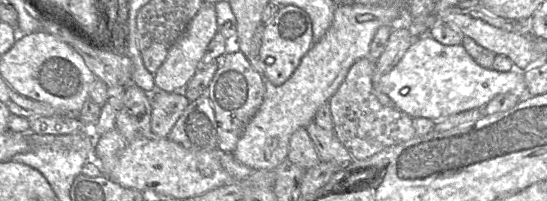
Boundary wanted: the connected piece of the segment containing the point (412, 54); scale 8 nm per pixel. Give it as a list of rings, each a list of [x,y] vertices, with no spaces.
[[[428,34],[416,39],[397,65],[380,78],[380,89],[411,118],[427,118],[434,123],[471,109],[483,109],[499,94],[528,96],[522,71],[498,72],[478,65],[460,45],[444,45]]]

